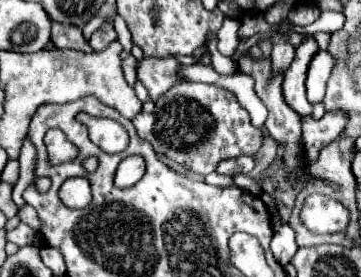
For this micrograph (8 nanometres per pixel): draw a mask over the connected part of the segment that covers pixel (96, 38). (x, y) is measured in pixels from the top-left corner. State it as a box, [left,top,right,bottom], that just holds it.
[90,25,116,51]

